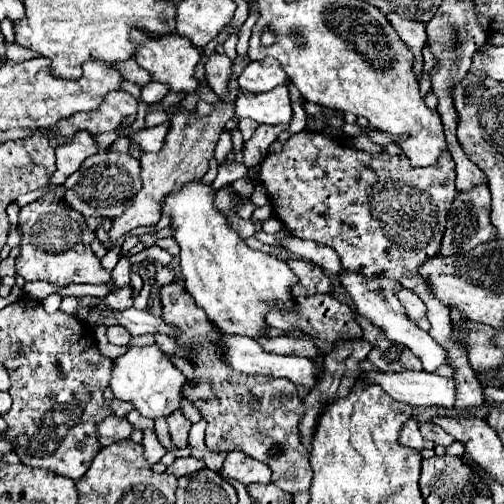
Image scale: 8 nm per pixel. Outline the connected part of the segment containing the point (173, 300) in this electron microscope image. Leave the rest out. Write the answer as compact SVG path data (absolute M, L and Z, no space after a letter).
M181 284L161 286L159 298L161 298L161 306L163 306L161 318L167 324L175 326L179 330L179 334L183 334L183 338L177 338L177 342L183 344L189 350L191 364L195 368L193 378L189 382L185 382L181 396L187 398L191 404L195 404L201 412L201 418L207 422L207 432L205 432L207 450L211 450L211 452L241 450L247 456L265 462L273 472L271 482L275 486L279 486L281 490L285 490L289 494L308 491L313 478L313 471L309 454L301 444L301 436L299 436L299 428L297 428L299 420L303 418L301 414L305 412L305 406L297 396L295 384L287 378L273 378L273 376L259 376L259 374L239 374L239 372L231 370L229 366L223 366L223 358L219 358L219 350L215 350L215 342L219 342L219 338L221 338L219 328L213 326L213 322L207 318L207 314L203 314L203 310L195 306L191 294L187 294L187 290L183 290Z

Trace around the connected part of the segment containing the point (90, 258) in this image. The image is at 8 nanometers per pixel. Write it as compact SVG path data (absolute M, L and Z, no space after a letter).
M53 194L27 204L19 212L19 224L23 228L21 256L17 258L17 274L27 282L45 280L55 286L69 284L105 284L111 274L101 266L99 258L91 250L91 240L95 234L87 230L83 216L61 204Z

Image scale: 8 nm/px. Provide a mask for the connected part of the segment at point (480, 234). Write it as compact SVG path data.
M477 184L467 192L459 192L451 204L451 210L447 212L447 230L443 236L441 252L445 256L457 254L457 252L469 252L477 244L497 238L495 226L491 224L489 216L491 216L491 192L489 192L487 184Z

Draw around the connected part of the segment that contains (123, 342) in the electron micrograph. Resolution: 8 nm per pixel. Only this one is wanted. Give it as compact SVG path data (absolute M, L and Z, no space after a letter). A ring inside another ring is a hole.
M109 326L107 328L107 338L111 344L117 344L117 346L127 346L129 340L131 340L131 334L127 330L123 330L123 326Z

